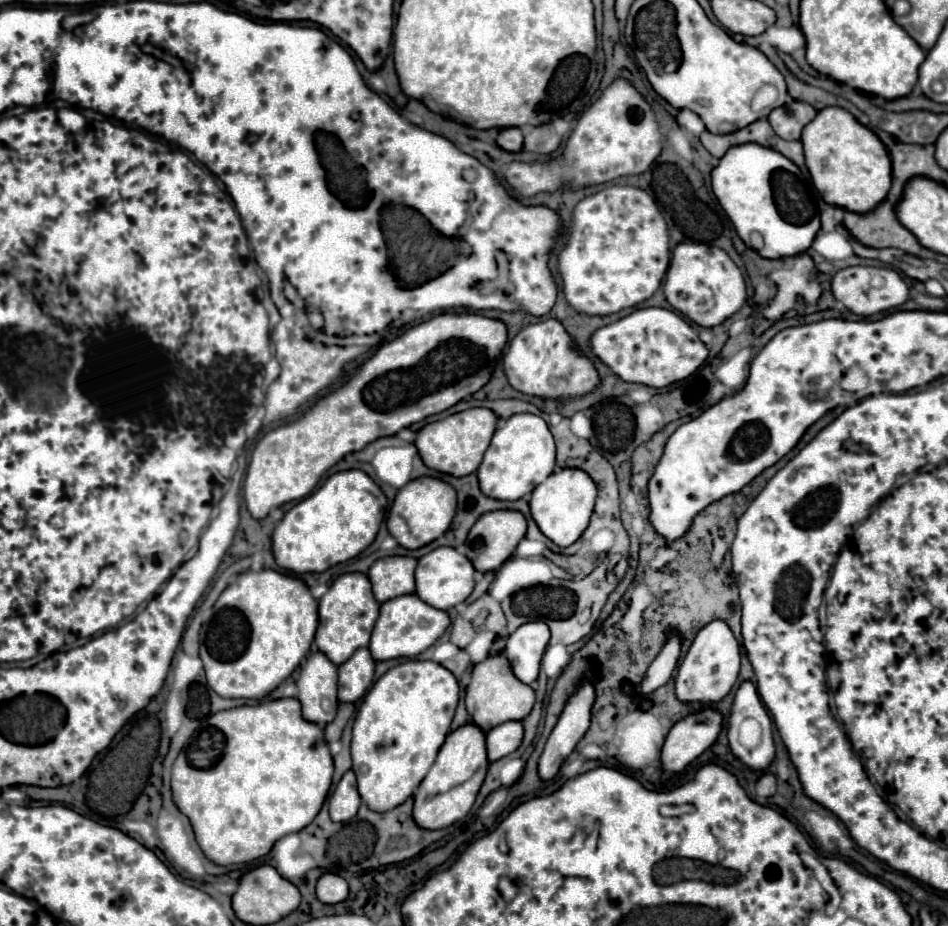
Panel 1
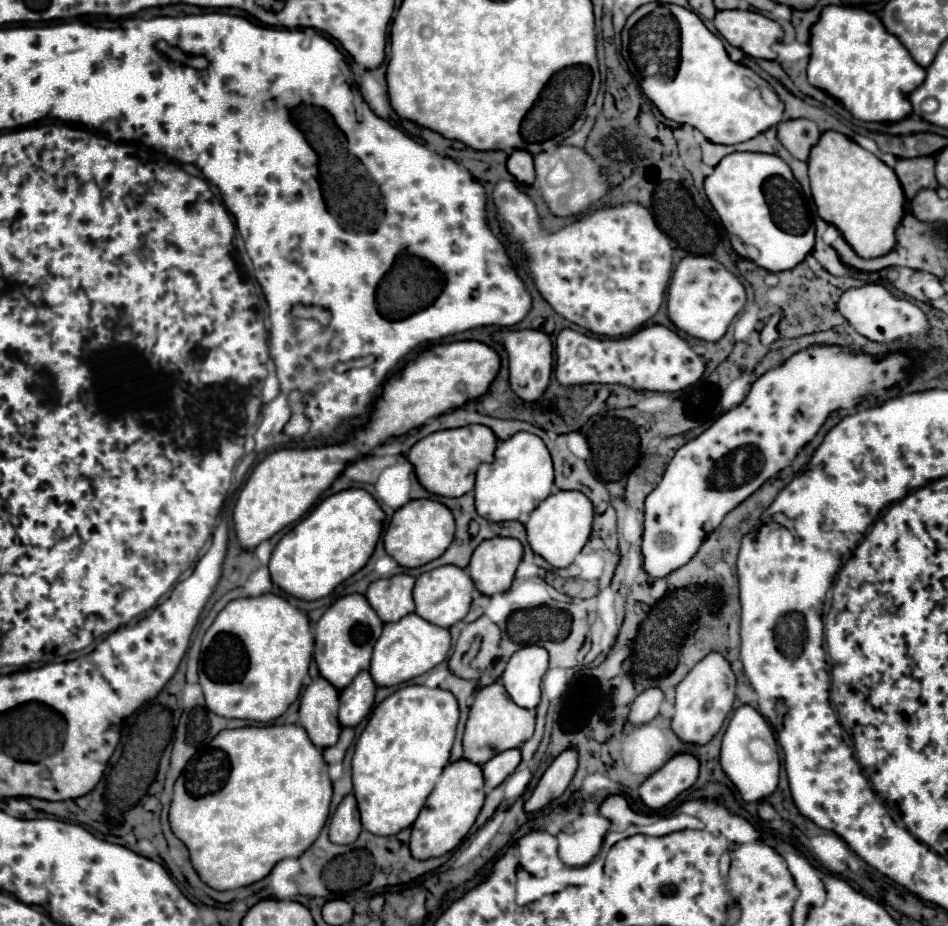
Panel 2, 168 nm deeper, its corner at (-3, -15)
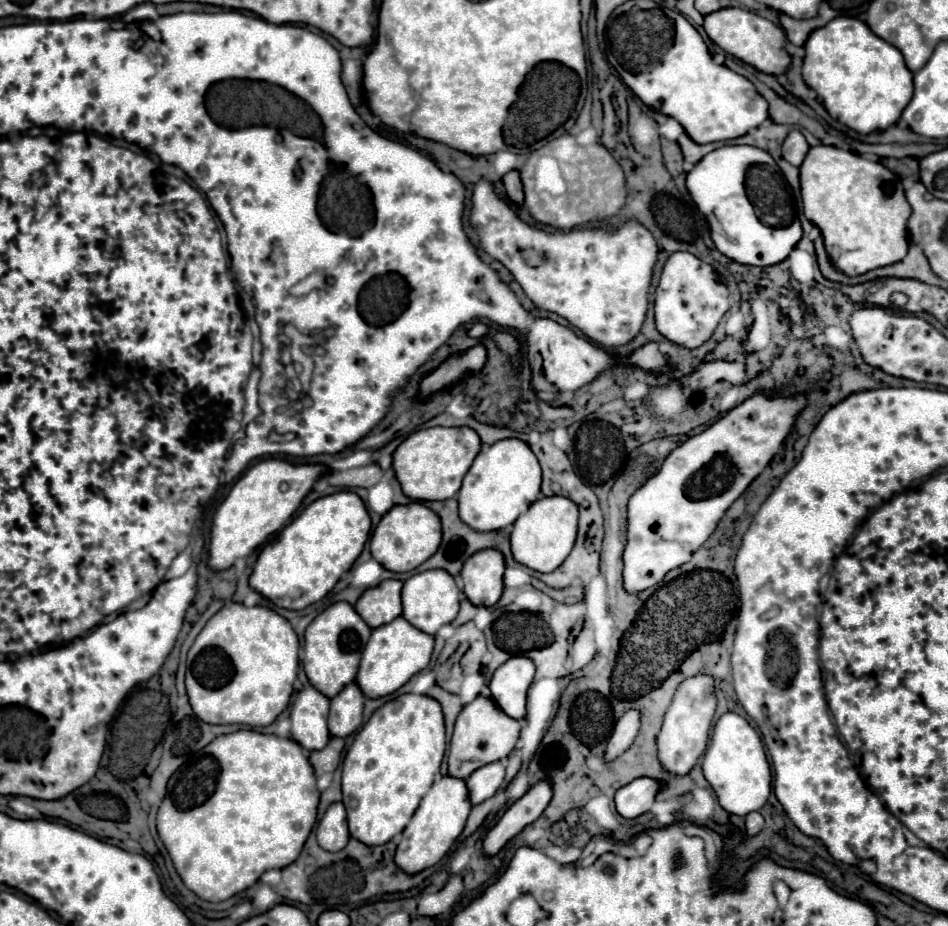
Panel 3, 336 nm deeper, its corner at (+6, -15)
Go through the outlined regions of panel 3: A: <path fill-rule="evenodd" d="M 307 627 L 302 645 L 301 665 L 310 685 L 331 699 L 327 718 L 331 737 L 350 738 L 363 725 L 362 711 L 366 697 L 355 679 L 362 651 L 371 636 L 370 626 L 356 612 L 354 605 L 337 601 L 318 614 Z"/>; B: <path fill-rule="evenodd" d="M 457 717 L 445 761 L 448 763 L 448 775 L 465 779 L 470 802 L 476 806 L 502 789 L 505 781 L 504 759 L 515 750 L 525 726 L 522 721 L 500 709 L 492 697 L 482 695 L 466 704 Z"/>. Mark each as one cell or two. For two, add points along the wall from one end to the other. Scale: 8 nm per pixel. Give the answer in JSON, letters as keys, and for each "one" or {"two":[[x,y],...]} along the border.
{"A":{"two":[[354,681],[346,684],[331,699]]},"B":{"two":[[503,760],[495,759],[481,765],[465,779]]}}

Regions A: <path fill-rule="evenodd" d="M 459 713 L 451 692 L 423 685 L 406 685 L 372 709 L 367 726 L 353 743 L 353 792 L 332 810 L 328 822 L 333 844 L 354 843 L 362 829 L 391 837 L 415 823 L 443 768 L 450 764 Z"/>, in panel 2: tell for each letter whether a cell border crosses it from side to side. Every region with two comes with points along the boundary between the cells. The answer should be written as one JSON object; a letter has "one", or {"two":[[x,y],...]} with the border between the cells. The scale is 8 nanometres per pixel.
{"A":{"two":[[352,792],[356,799],[362,828]]}}

